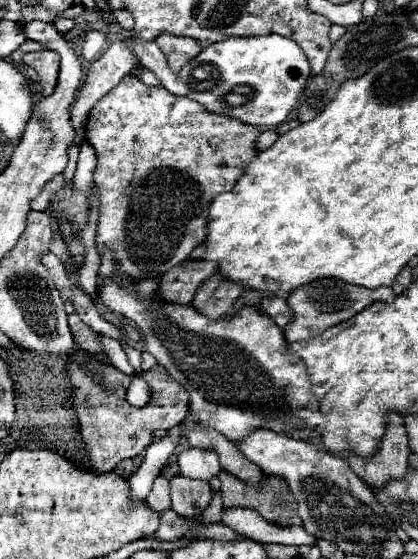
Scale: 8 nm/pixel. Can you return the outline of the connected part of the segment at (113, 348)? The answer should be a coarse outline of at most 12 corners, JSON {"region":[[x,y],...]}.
{"region":[[101,336],[103,350],[111,364],[133,374],[119,340]]}

